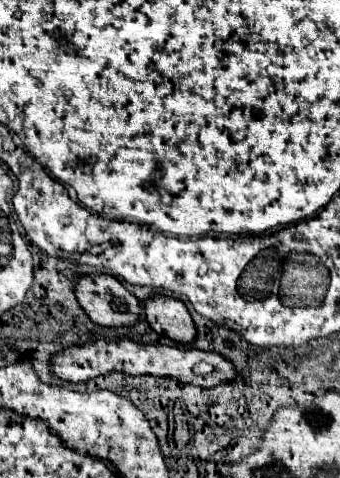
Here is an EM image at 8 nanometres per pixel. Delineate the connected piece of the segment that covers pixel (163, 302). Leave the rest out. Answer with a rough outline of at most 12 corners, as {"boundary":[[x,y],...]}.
{"boundary":[[173,297],[145,301],[149,325],[179,343],[193,343],[195,323]]}

